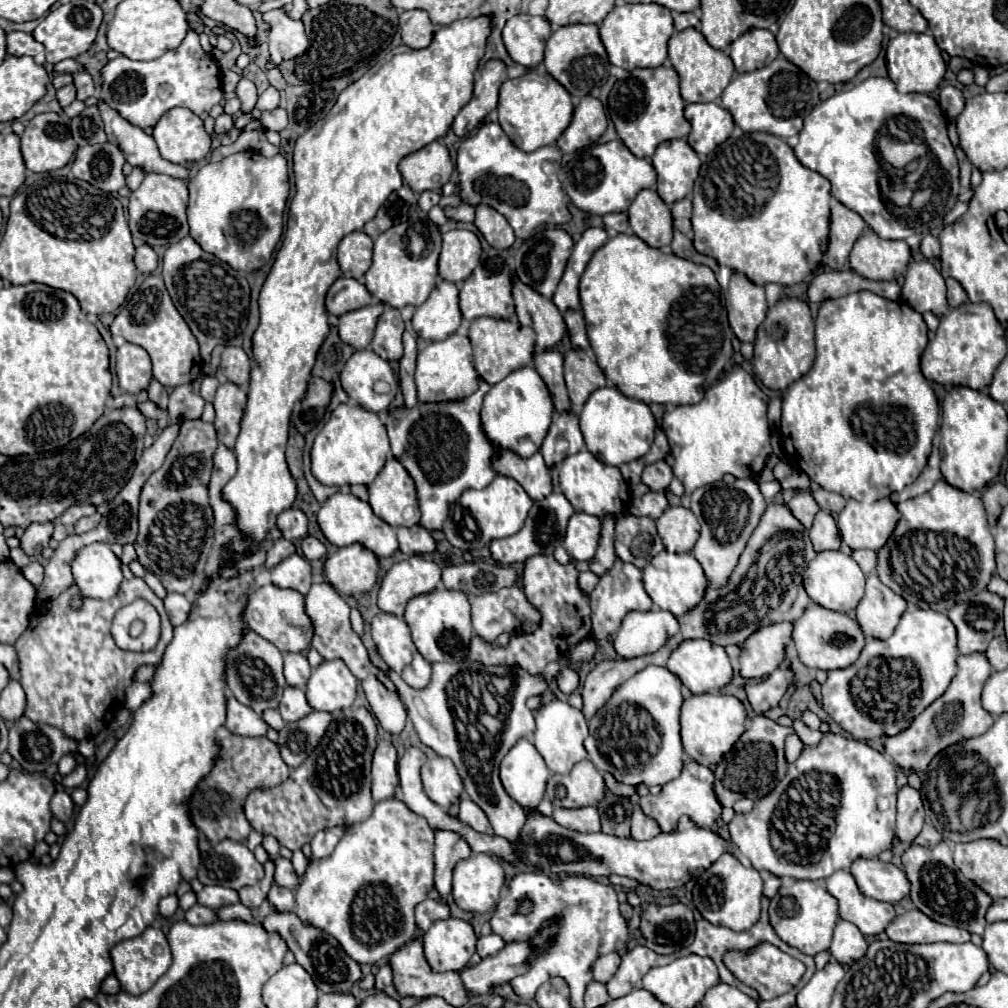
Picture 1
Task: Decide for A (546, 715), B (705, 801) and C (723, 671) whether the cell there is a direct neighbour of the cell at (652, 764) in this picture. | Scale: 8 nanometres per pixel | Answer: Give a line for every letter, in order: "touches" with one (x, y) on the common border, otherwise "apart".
A: touches (584, 745)
B: touches (679, 774)
C: touches (675, 675)

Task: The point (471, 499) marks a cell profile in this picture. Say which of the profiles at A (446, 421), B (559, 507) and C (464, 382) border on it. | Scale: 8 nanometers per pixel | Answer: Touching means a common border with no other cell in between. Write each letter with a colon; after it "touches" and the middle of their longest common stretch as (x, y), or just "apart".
A: touches (461, 494)
B: touches (515, 532)
C: apart

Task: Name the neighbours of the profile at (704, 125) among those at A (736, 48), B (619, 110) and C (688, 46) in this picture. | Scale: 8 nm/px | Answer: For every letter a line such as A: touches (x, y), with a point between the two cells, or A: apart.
A: apart
B: touches (687, 120)
C: touches (702, 102)

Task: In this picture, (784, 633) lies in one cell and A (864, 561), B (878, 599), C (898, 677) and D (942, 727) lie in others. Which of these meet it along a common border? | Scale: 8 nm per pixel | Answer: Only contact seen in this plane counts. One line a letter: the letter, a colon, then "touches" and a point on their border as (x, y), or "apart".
A: apart
B: apart
C: apart
D: apart

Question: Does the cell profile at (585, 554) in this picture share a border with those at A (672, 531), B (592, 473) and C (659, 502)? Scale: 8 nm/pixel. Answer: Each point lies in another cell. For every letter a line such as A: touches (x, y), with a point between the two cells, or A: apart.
A: apart
B: touches (589, 514)
C: apart

